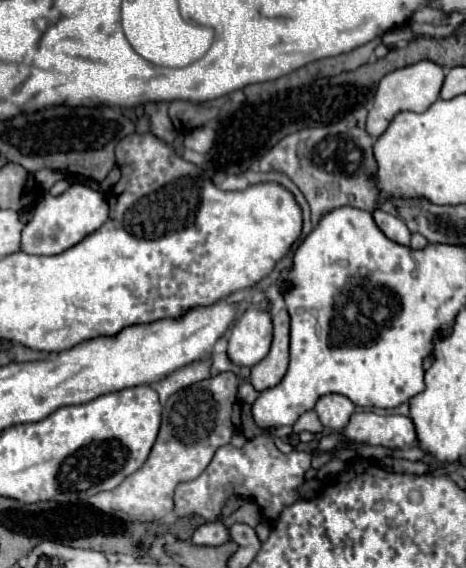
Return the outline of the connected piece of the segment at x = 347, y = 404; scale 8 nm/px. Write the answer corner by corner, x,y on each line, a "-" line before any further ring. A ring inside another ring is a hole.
326,394
316,402
314,410
326,428
342,430
354,414
356,406
342,394

